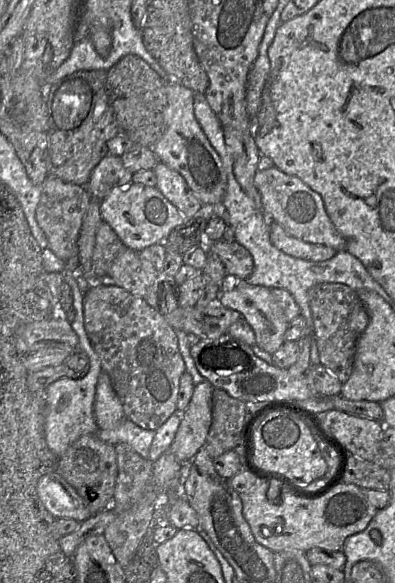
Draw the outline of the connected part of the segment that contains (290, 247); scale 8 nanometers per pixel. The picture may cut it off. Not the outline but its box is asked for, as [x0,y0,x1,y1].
[269,220,337,261]

